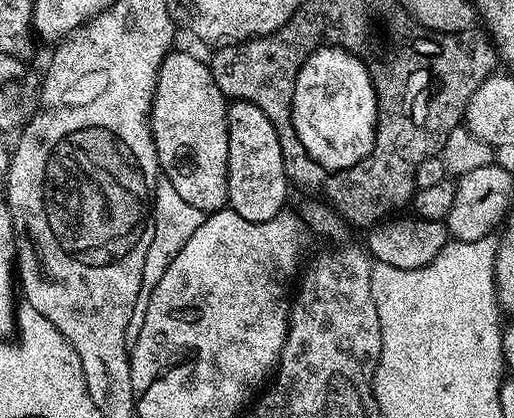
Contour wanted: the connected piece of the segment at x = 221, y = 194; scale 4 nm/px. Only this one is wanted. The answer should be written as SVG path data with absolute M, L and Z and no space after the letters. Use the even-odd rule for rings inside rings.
M169 52L160 65L156 90L152 96L150 124L156 144L159 168L168 176L167 184L186 201L205 215L225 208L228 199L228 106L224 92L214 83L214 75L192 53Z

